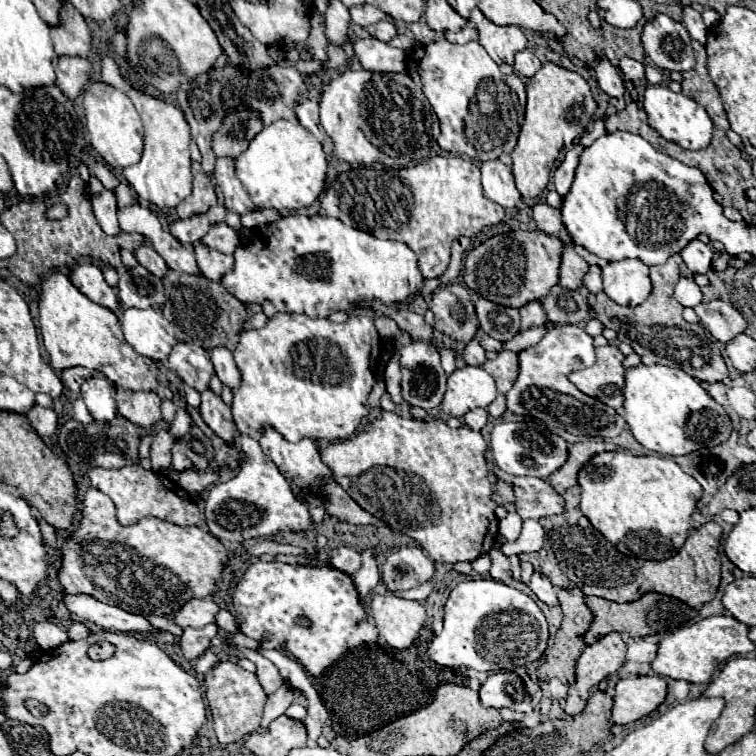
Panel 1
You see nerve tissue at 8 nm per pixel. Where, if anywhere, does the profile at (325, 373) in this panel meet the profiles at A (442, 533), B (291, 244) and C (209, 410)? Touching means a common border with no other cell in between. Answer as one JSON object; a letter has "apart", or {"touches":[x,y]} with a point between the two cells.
{"A":{"touches":[346,438]},"B":{"touches":[303,314]},"C":{"touches":[233,420]}}

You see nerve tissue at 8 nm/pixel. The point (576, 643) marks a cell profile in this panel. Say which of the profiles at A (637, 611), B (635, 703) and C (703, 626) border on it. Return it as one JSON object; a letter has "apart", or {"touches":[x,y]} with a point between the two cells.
{"A":{"touches":[591,621]},"B":"apart","C":"apart"}

